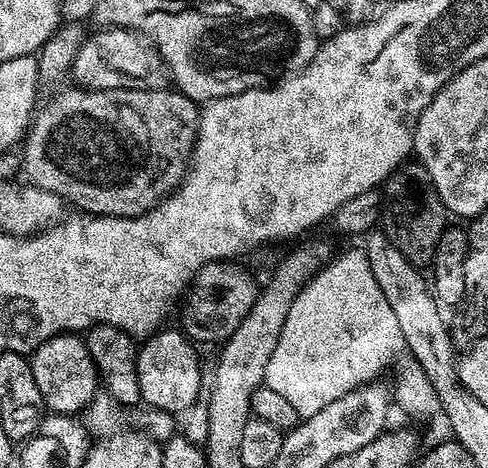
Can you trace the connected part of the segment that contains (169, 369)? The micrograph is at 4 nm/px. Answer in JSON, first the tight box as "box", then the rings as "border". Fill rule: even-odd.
{"box":[137,329,205,413],"border":[[[160,329],[148,335],[138,348],[137,381],[141,385],[141,397],[148,408],[156,411],[186,413],[200,402],[205,387],[203,367],[199,364],[196,344],[182,330]],[[199,390],[200,395],[199,395]]]}

